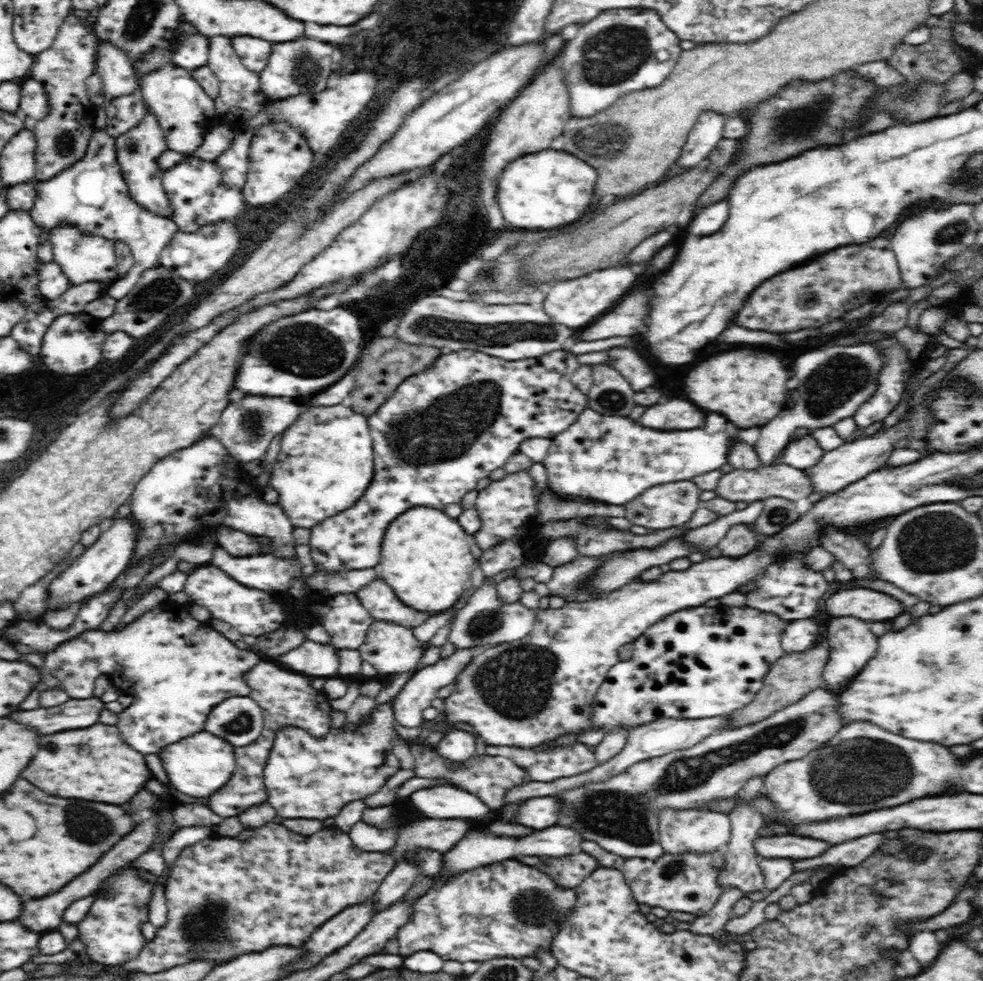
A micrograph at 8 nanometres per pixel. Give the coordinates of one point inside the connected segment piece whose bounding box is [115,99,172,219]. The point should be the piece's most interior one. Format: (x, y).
(138, 150)

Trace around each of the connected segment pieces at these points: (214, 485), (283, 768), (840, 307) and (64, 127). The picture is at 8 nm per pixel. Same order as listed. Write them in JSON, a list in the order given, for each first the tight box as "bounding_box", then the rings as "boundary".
[{"bounding_box":[126,436,294,571],"boundary":[[[208,436],[190,448],[172,452],[172,456],[154,465],[138,481],[129,498],[130,513],[140,525],[140,532],[138,542],[134,542],[134,557],[126,571],[155,563],[155,558],[166,549],[191,543],[205,532],[218,532],[220,527],[230,527],[254,537],[268,536],[272,538],[275,556],[294,556],[293,524],[286,511],[262,499],[262,489],[255,478],[238,464],[240,462],[215,436]]]},{"bounding_box":[264,702,400,820],"boundary":[[[386,702],[386,704],[382,704],[382,706],[378,706],[378,710],[374,710],[374,714],[372,714],[372,718],[370,720],[366,720],[358,730],[344,730],[340,732],[330,732],[325,737],[318,739],[318,737],[314,737],[304,731],[304,729],[298,727],[285,726],[280,730],[276,731],[276,736],[273,742],[272,750],[270,751],[270,756],[266,761],[265,772],[264,772],[264,781],[267,788],[267,802],[270,802],[274,808],[276,808],[276,812],[278,812],[278,816],[282,818],[318,818],[318,820],[324,820],[324,818],[332,818],[332,816],[336,816],[338,812],[340,812],[340,808],[344,806],[344,804],[348,804],[348,802],[352,802],[352,800],[360,800],[360,798],[365,798],[366,796],[370,796],[370,794],[376,794],[379,788],[382,788],[390,777],[392,777],[395,773],[397,773],[400,768],[400,762],[398,762],[398,758],[394,756],[392,753],[392,738],[396,736],[396,732],[394,732],[394,705],[392,702]]]},{"bounding_box":[734,238,905,334],"boundary":[[[874,238],[866,244],[836,248],[822,256],[816,256],[800,268],[786,270],[766,280],[750,294],[744,308],[736,314],[734,324],[750,330],[766,330],[780,334],[798,332],[804,328],[820,328],[822,324],[814,322],[830,322],[834,318],[840,318],[844,312],[858,308],[862,292],[876,294],[900,288],[905,286],[897,258],[894,258],[894,252],[890,250],[890,240]]]},{"bounding_box":[30,10,100,181],"boundary":[[[73,10],[64,19],[50,48],[35,55],[30,68],[32,79],[43,86],[49,102],[49,113],[32,125],[36,142],[35,179],[38,181],[50,180],[82,160],[94,132],[97,104],[88,96],[85,82],[95,73],[100,42],[91,24],[75,13]]]}]

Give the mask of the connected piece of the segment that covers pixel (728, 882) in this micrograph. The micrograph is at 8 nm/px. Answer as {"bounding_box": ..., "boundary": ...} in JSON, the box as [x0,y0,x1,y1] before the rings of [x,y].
{"bounding_box":[717,803,766,894],"boundary":[[[748,803],[738,805],[735,811],[729,814],[729,817],[732,822],[730,840],[724,846],[725,863],[723,864],[723,868],[720,868],[721,873],[717,883],[722,887],[737,886],[745,894],[754,892],[766,893],[765,876],[759,865],[762,857],[756,853],[756,849],[752,845],[756,834],[758,834],[758,830],[762,826],[765,826],[764,819],[758,813],[758,809],[752,807],[752,805],[748,805]]]}

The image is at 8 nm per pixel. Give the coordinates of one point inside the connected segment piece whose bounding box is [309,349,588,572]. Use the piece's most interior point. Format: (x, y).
(442, 430)

